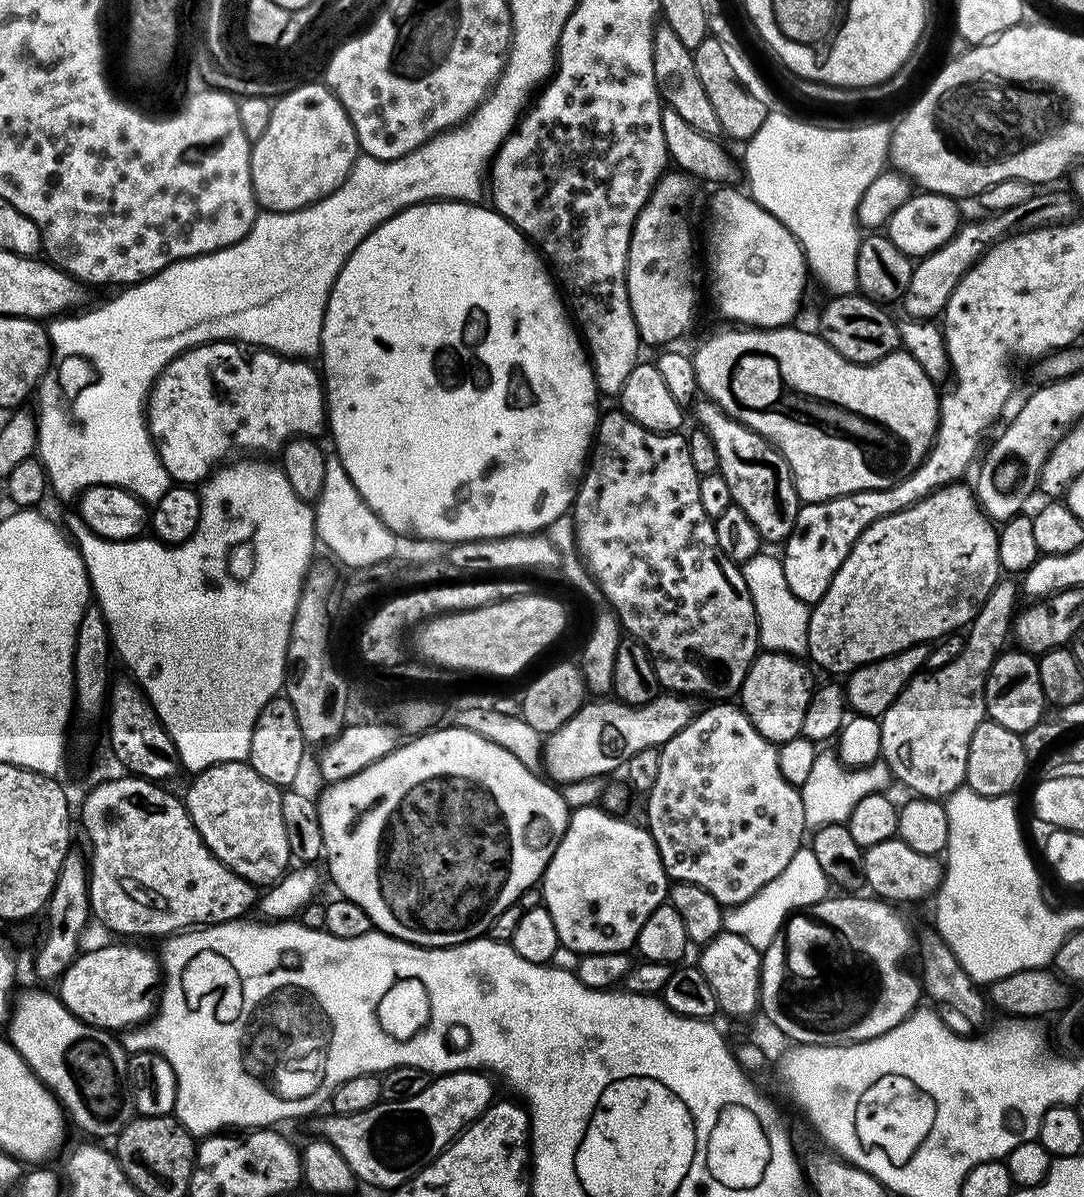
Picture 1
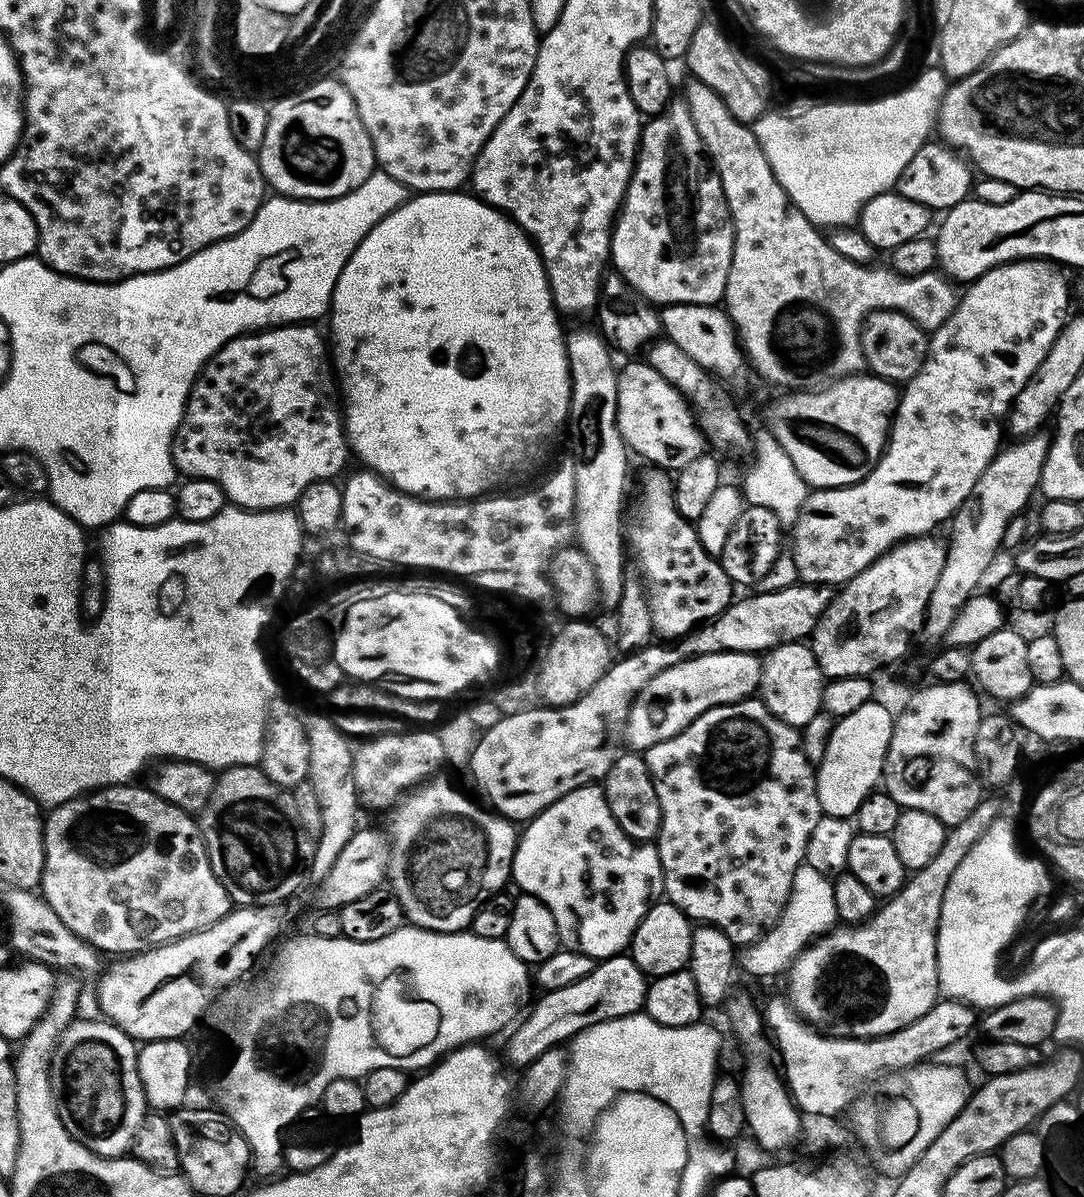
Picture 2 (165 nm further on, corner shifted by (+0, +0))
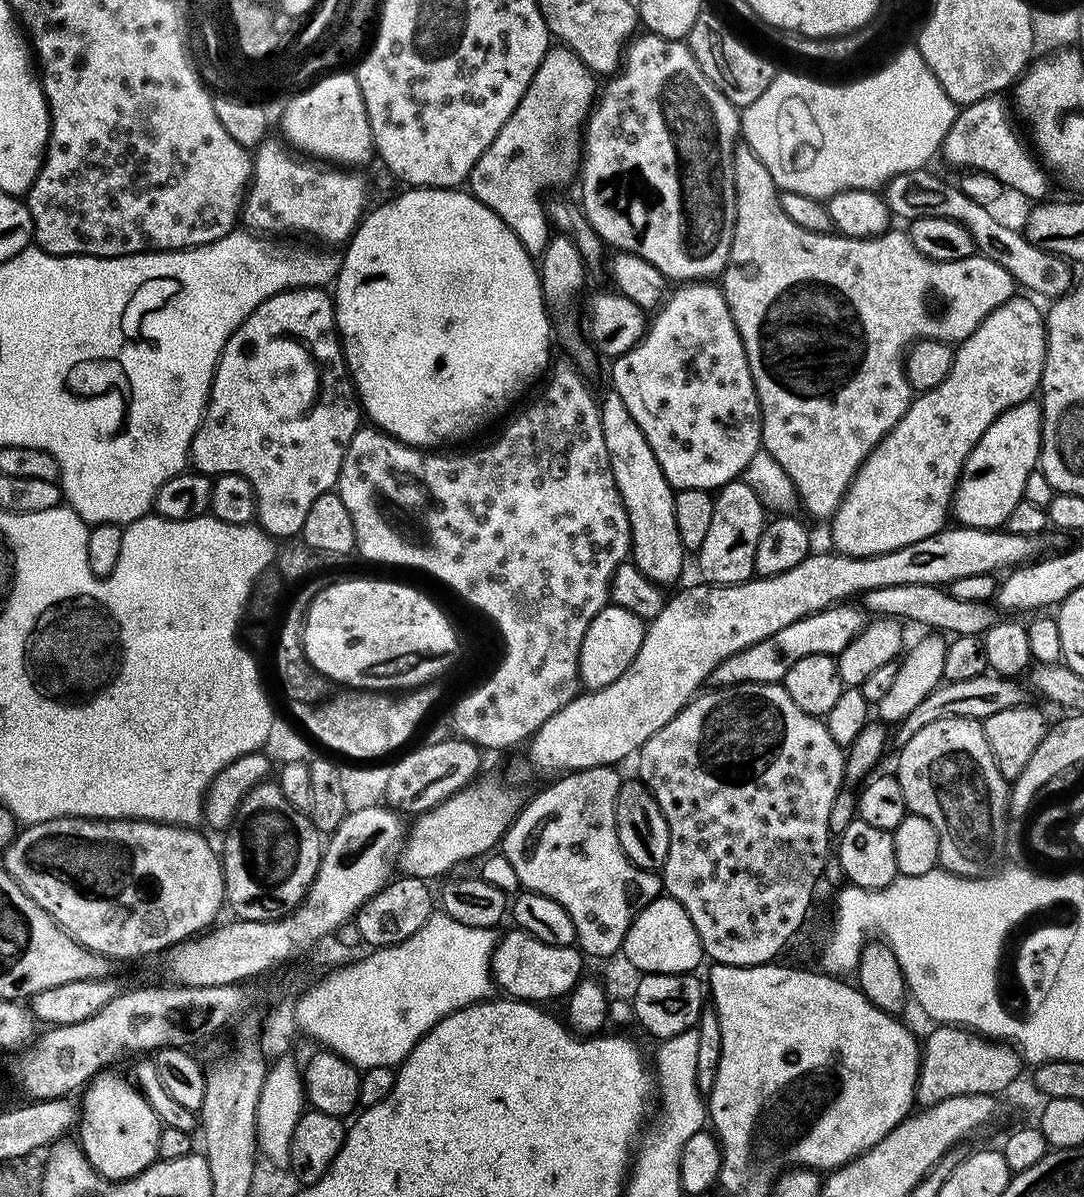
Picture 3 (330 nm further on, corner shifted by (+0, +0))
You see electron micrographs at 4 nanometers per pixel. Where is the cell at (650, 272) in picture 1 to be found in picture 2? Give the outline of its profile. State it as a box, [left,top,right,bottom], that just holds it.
[611,99,732,306]

